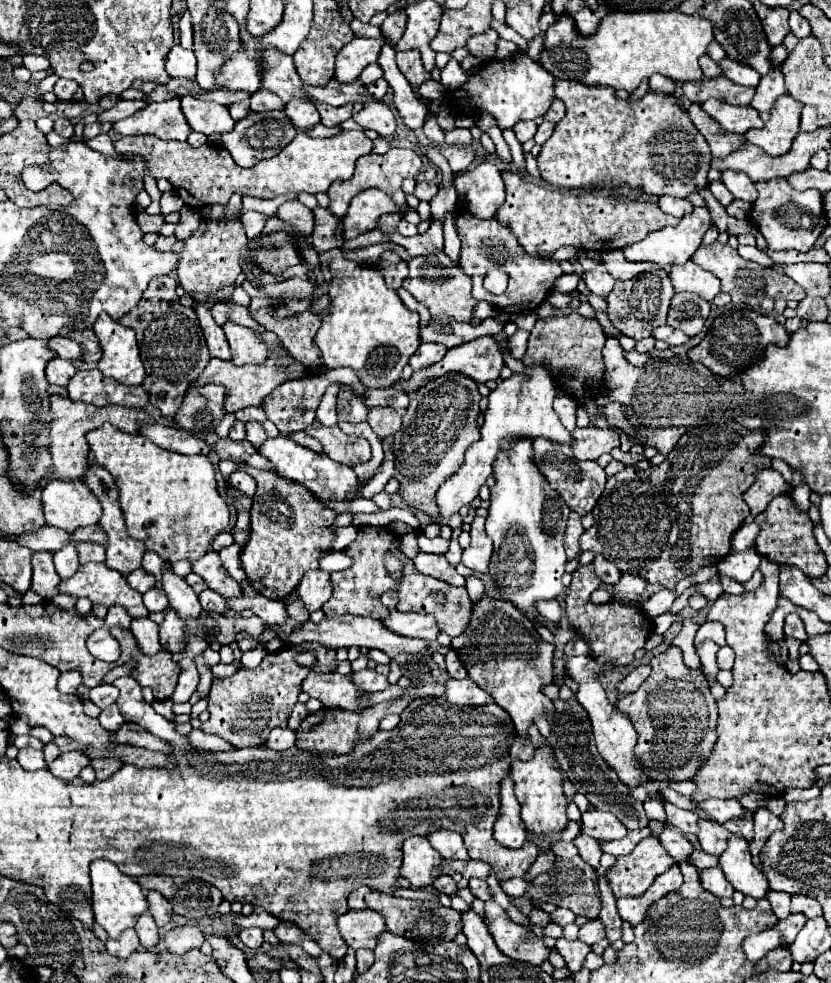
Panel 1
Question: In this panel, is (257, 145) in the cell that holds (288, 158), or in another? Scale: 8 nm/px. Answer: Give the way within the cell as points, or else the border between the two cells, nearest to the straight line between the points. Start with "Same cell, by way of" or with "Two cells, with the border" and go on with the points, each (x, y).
Two cells, with the border (240, 167), (251, 168), (257, 165), (259, 161), (275, 157), (287, 145), (291, 144), (291, 141), (295, 139), (298, 133)

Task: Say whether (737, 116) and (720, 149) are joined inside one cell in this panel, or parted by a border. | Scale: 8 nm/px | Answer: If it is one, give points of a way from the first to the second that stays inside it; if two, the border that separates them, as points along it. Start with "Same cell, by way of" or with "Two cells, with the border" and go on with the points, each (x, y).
Two cells, with the border (701, 105), (701, 107), (707, 113), (709, 113), (709, 115), (719, 125), (721, 125), (721, 127), (726, 132), (738, 133), (739, 135), (744, 136)

